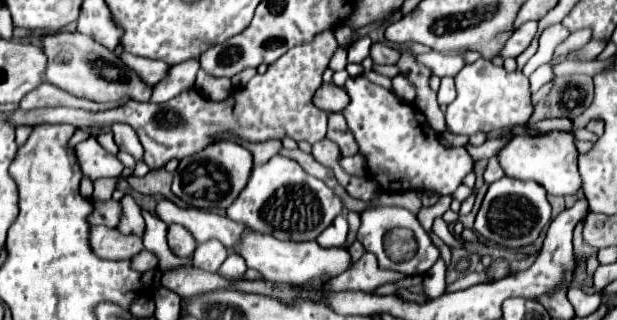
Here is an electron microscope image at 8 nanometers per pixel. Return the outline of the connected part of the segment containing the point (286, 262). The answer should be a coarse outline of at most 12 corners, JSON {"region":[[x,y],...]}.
{"region":[[246,228],[238,254],[266,280],[308,284],[352,268],[346,248]]}

